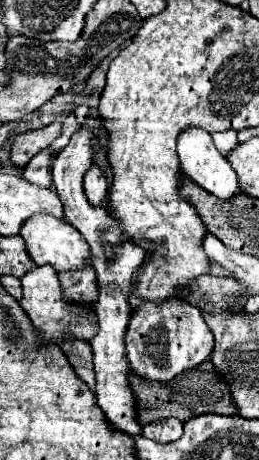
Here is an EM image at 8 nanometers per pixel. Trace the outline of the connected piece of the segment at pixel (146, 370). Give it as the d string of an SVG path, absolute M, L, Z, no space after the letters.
M188 302L162 304L162 308L158 308L158 304L142 304L142 308L138 308L138 312L132 312L130 326L126 332L126 354L130 360L132 372L148 382L170 382L180 372L190 370L190 368L202 364L204 360L208 360L212 354L212 348L214 348L214 336L202 318L202 312L194 306L190 306Z

